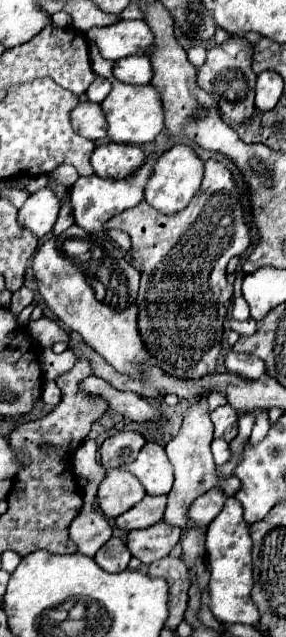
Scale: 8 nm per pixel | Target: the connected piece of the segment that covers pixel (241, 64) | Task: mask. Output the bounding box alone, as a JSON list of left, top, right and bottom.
[197,37,257,125]

